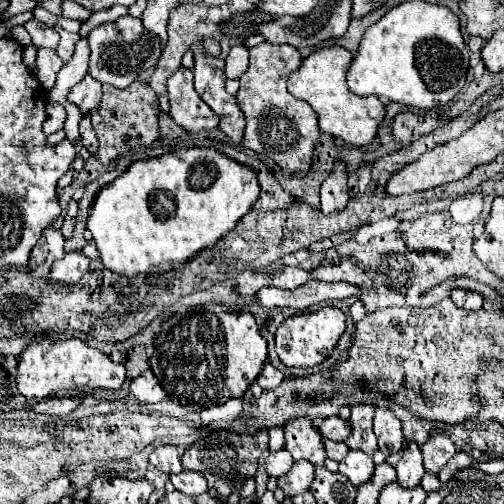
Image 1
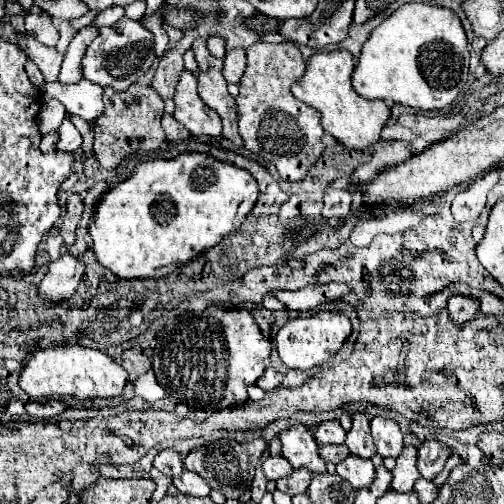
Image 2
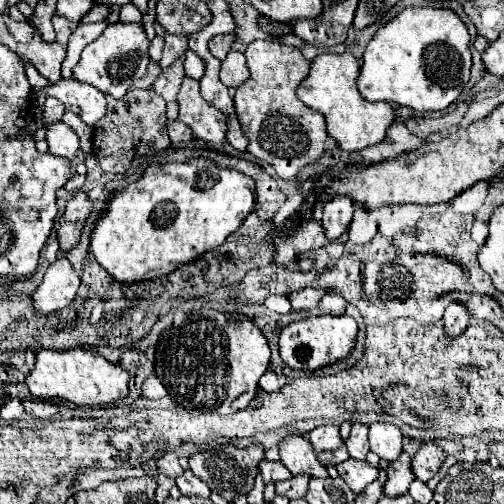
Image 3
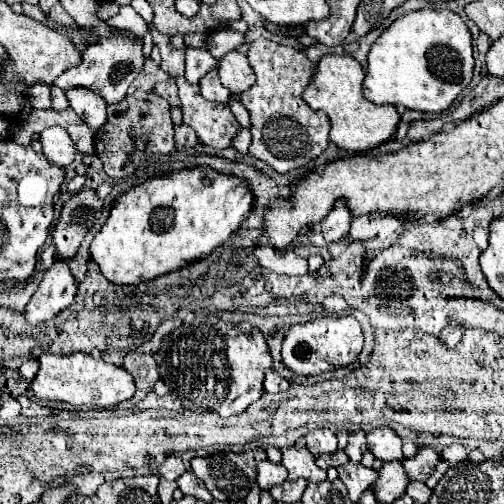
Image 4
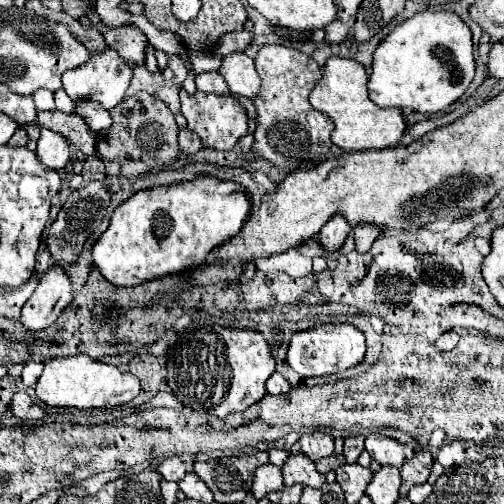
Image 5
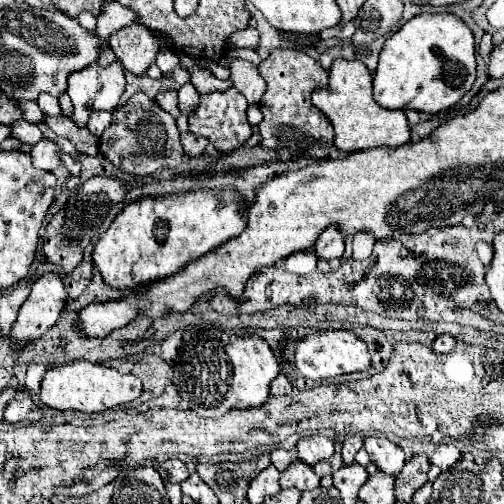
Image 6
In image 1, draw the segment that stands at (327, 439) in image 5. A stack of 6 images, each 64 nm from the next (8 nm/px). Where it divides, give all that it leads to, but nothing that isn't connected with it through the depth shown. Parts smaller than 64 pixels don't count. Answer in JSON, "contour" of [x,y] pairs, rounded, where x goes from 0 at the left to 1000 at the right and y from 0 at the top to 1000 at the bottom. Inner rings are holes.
{"contour":[[[655,825],[655,829],[643,829],[643,837],[639,837],[639,845],[631,845],[631,853],[635,853],[639,869],[683,877],[698,861],[698,837],[679,833],[675,825]]]}

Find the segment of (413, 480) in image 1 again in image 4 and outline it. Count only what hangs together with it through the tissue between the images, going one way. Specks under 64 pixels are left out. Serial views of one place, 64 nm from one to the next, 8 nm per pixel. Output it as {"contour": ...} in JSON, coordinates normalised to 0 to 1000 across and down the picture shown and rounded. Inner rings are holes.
{"contour":[[[766,917],[754,933],[750,952],[742,956],[742,976],[754,996],[782,996],[806,976],[806,964],[813,960],[810,940],[798,929],[794,917]]]}

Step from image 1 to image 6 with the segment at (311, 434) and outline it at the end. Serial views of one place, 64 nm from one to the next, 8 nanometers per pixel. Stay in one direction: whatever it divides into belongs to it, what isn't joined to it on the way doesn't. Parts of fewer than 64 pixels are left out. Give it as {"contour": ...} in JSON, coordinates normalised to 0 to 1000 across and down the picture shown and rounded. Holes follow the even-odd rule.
{"contour":[[[583,913],[556,944],[560,968],[591,968],[591,972],[623,972],[635,964],[635,948],[619,937],[619,925],[603,921],[599,913]]]}

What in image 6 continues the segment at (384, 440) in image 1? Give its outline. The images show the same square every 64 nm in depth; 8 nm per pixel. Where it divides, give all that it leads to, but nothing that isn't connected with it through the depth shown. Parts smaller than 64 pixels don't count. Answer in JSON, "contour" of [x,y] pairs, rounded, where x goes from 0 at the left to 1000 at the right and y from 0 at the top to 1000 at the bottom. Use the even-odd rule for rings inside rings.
{"contour":[[[734,865],[722,869],[722,889],[734,901],[734,913],[766,940],[790,940],[802,929],[806,905],[798,897],[798,889],[782,877],[774,877],[770,869],[750,869],[750,865]]]}

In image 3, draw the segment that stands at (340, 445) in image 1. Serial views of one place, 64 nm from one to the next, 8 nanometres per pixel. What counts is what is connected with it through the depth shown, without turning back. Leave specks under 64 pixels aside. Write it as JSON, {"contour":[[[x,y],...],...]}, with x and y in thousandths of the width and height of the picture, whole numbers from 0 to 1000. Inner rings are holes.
{"contour":[[[675,885],[675,889],[667,889],[667,893],[659,893],[659,897],[631,897],[631,913],[643,921],[643,925],[651,925],[651,921],[675,921],[675,917],[683,917],[683,913],[690,913],[694,905],[690,905],[690,893],[687,893],[687,885]]]}

